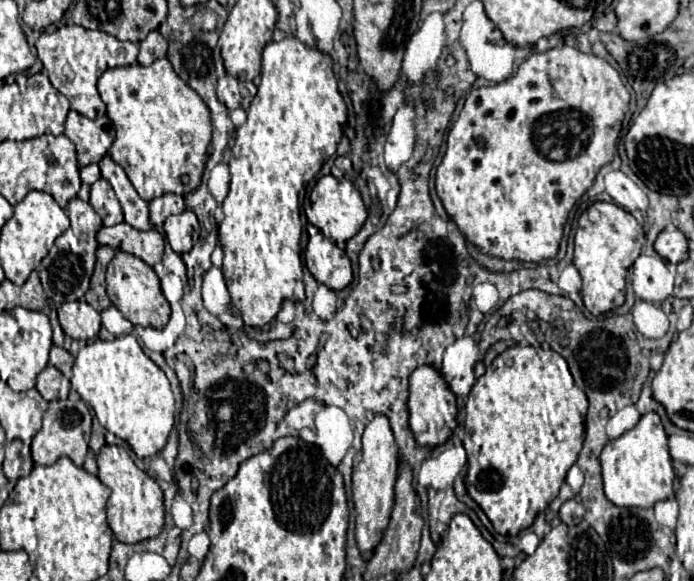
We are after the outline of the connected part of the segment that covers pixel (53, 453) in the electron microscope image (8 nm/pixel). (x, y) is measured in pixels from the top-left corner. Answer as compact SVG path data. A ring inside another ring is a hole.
M52 400L44 414L44 424L40 432L32 438L32 460L36 464L46 466L46 464L54 464L60 456L66 456L76 466L82 466L88 452L90 426L92 426L92 416L90 416L88 406L82 400L76 400L76 402Z

